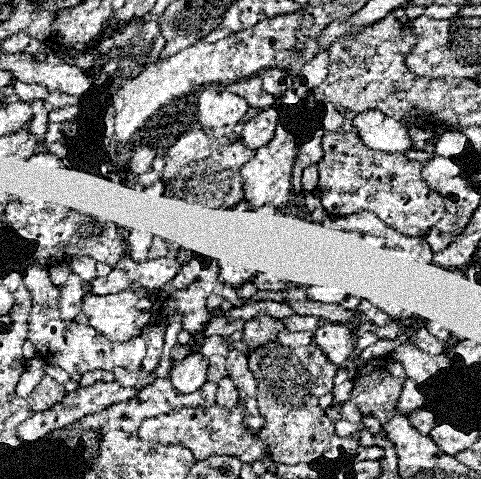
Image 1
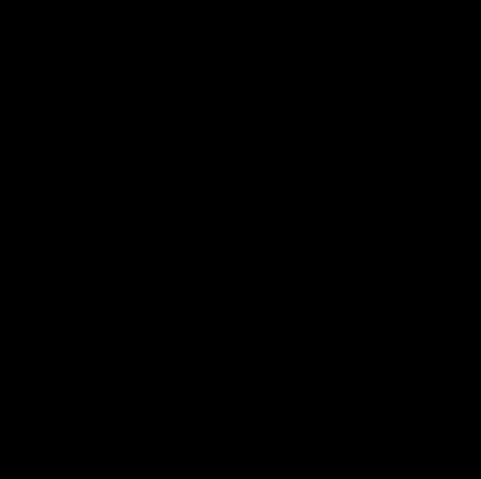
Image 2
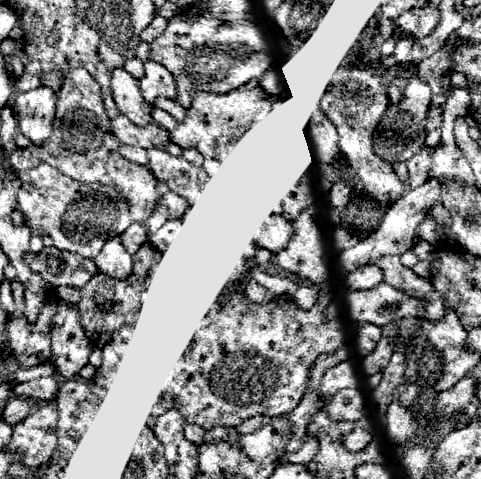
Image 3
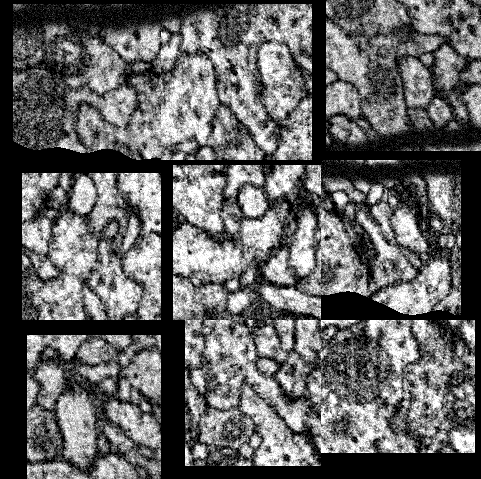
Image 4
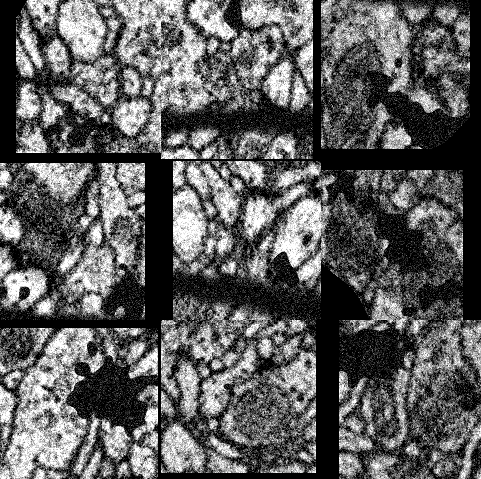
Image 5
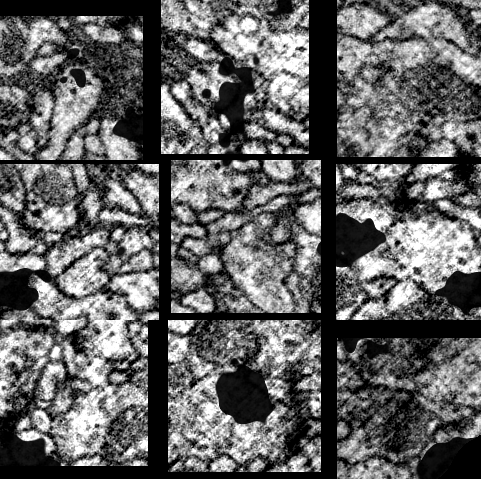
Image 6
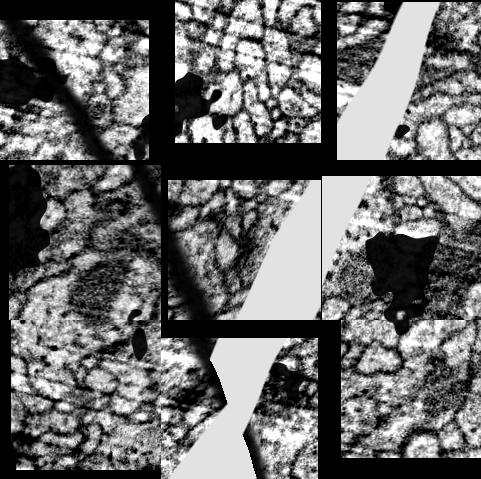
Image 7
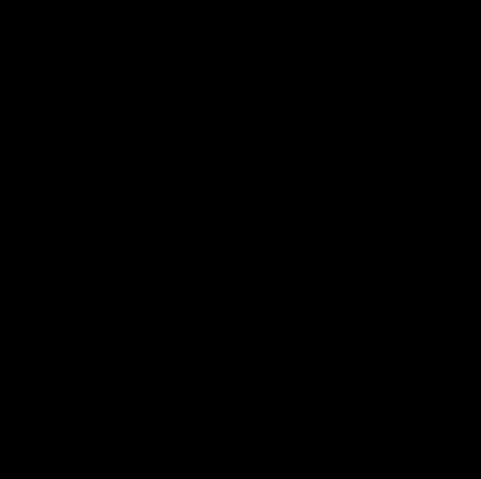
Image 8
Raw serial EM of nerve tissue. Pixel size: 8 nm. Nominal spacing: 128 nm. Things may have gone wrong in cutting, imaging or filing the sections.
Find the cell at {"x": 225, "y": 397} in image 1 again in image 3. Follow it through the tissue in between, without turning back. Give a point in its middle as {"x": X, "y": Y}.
{"x": 137, "y": 156}

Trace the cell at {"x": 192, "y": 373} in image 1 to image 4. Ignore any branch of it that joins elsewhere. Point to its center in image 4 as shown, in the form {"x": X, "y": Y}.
{"x": 345, "y": 129}

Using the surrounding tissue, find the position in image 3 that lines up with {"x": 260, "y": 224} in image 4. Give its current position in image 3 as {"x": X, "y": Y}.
{"x": 368, "y": 310}

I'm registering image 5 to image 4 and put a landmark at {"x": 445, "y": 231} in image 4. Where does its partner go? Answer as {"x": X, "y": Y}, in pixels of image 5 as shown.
{"x": 456, "y": 464}

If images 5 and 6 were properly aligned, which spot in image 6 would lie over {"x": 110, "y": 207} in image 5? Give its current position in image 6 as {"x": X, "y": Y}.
{"x": 138, "y": 22}

